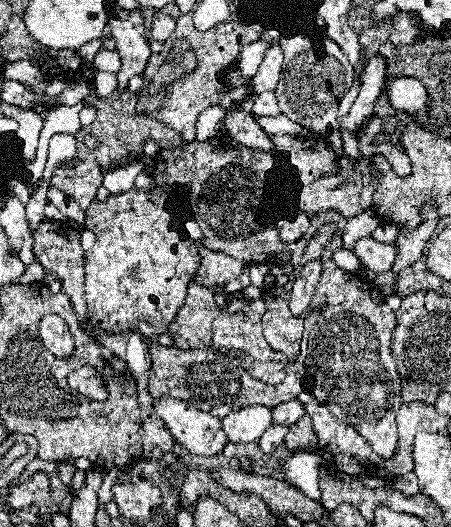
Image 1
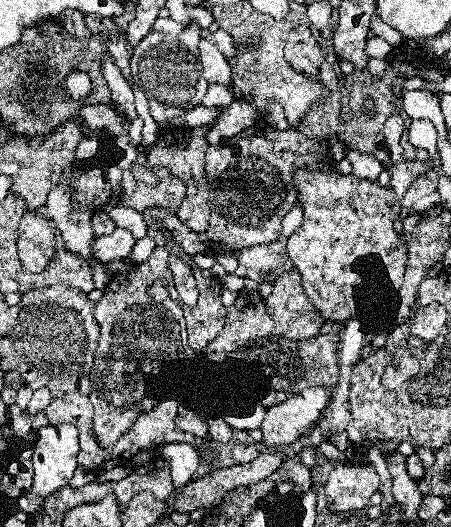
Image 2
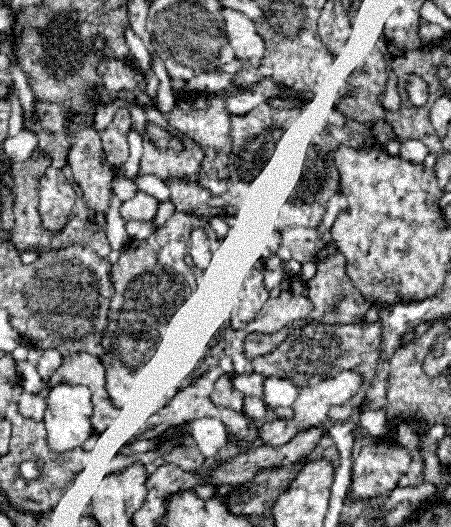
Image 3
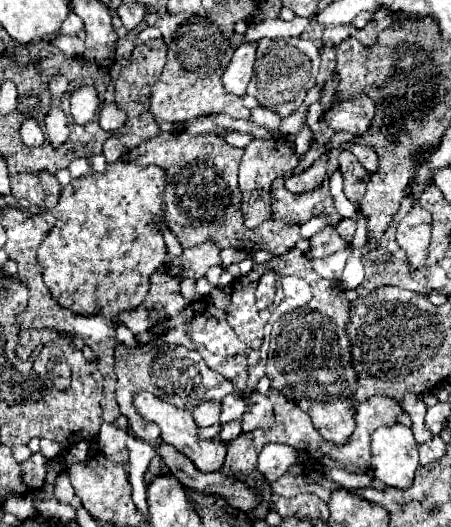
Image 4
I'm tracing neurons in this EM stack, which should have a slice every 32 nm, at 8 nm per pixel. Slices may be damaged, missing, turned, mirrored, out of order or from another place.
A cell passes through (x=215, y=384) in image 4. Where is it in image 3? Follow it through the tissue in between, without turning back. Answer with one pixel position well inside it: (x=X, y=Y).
(x=309, y=354)

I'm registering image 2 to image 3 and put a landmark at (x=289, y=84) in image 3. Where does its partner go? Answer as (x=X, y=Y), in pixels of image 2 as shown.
(x=257, y=112)

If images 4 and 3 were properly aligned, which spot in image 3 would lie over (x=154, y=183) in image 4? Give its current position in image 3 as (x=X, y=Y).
(x=341, y=164)

